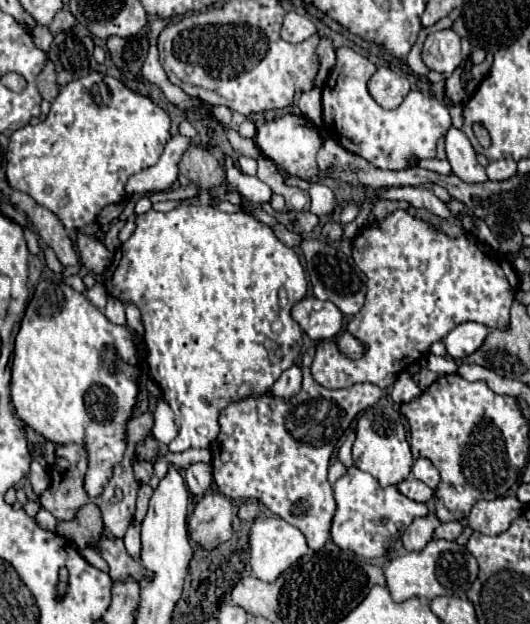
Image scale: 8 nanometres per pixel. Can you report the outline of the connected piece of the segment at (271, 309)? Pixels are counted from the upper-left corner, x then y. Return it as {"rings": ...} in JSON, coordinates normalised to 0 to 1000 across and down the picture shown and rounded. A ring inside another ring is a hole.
{"rings":[[[340,329],[340,332],[332,332],[317,341],[298,341],[298,338],[287,335],[279,341],[257,345],[257,367],[253,367],[249,380],[219,402],[211,431],[208,431],[204,447],[200,447],[200,466],[211,476],[226,479],[230,486],[253,486],[268,502],[272,530],[275,530],[272,546],[275,546],[275,556],[279,556],[283,598],[287,598],[291,611],[302,617],[309,643],[325,652],[325,659],[340,671],[336,700],[317,713],[321,723],[328,723],[328,726],[351,723],[358,716],[396,716],[396,710],[411,700],[411,691],[415,691],[415,681],[411,681],[415,659],[434,646],[457,643],[460,636],[491,636],[491,633],[506,630],[509,620],[517,617],[517,611],[528,604],[528,598],[555,585],[555,579],[566,572],[566,559],[574,553],[570,527],[547,505],[547,495],[562,482],[570,482],[577,476],[577,466],[581,466],[581,450],[577,450],[574,431],[566,425],[566,415],[555,405],[555,399],[547,399],[532,386],[525,386],[525,380],[513,373],[513,367],[506,361],[483,354],[479,348],[472,348],[464,341],[419,341],[408,332],[370,332],[370,329],[351,332],[351,329]],[[528,466],[536,466],[536,473],[540,473],[536,486],[528,479]]]}

